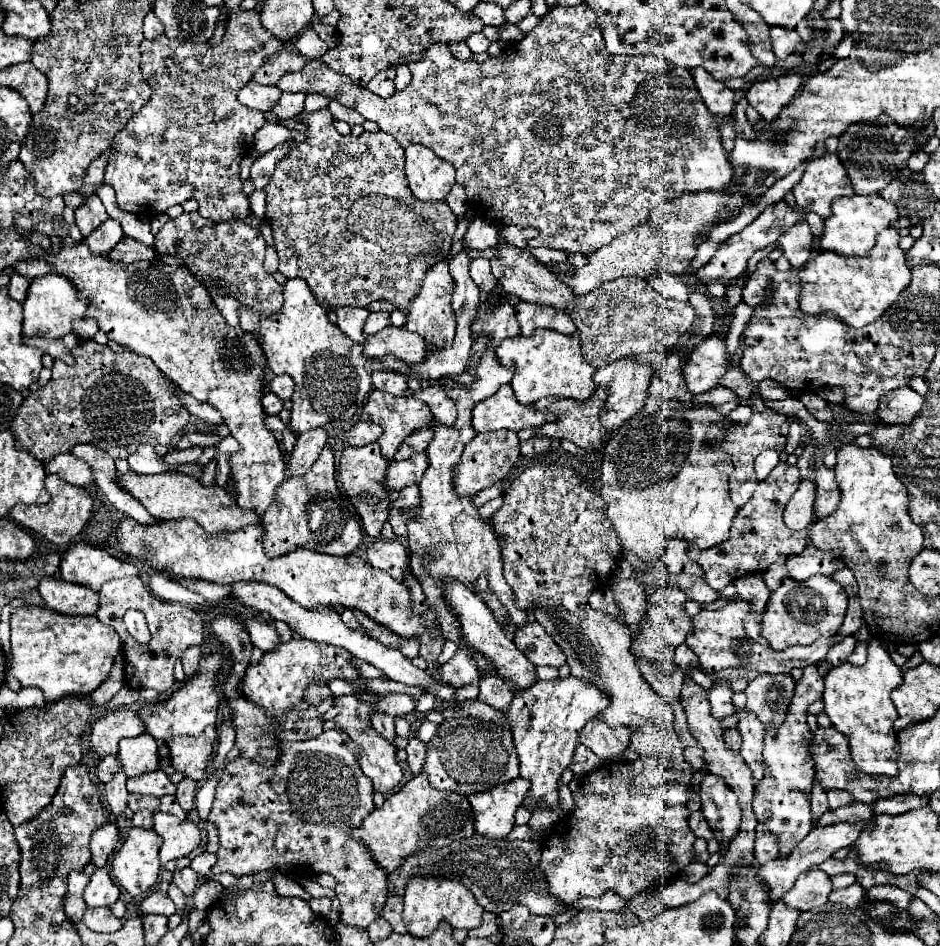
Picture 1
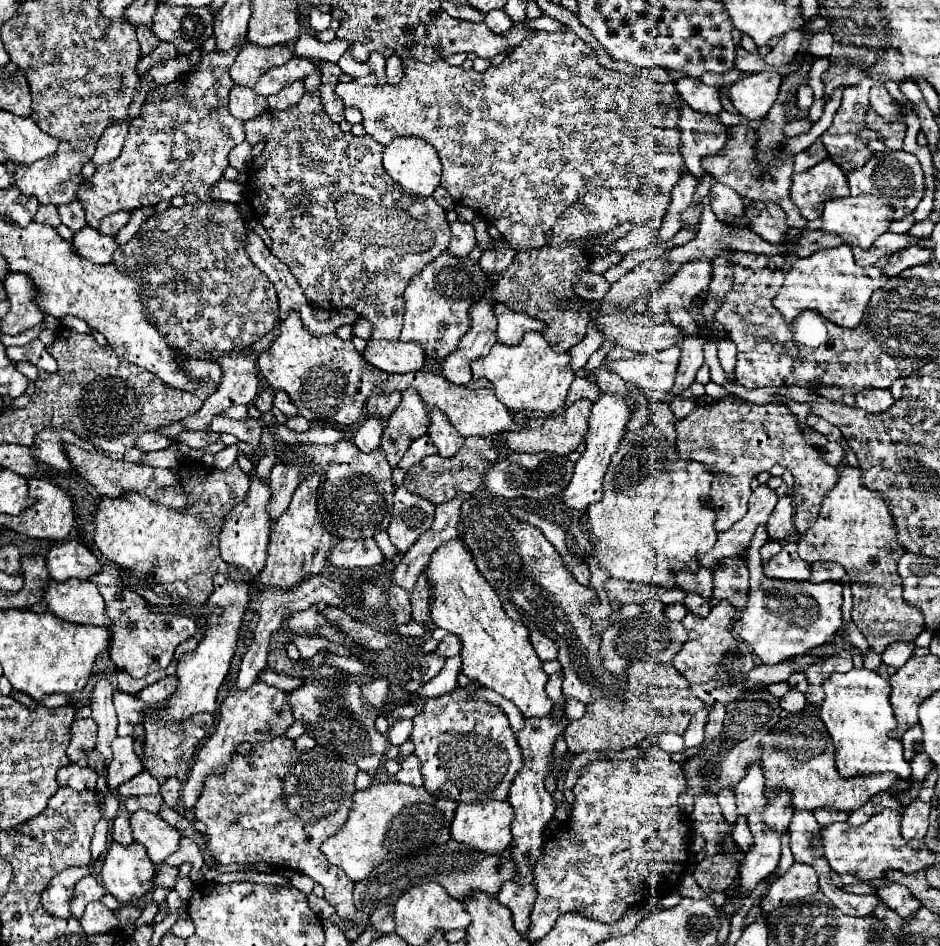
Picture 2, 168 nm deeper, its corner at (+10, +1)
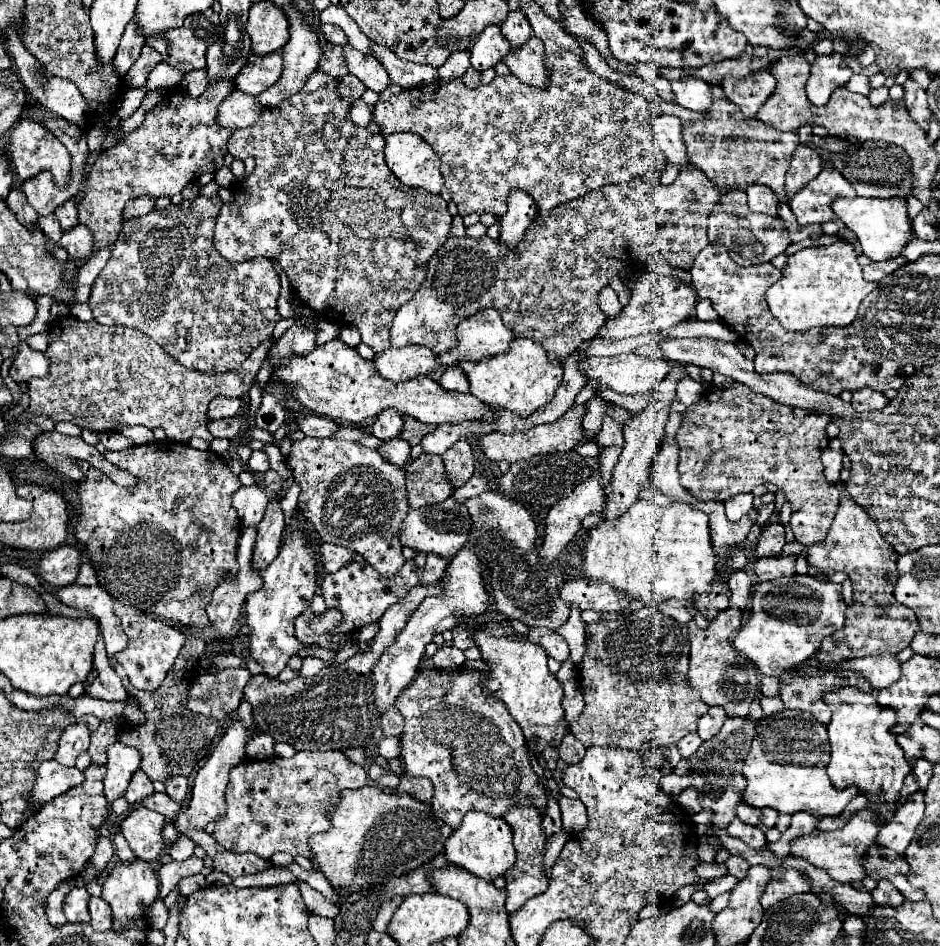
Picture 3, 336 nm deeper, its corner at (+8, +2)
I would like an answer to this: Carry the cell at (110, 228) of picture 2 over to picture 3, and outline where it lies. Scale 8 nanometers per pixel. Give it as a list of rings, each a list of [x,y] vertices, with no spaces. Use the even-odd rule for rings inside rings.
[[[144,195],[144,197],[138,197],[138,199],[132,199],[130,203],[126,203],[124,207],[124,219],[132,219],[132,217],[142,217],[150,211],[154,211],[156,207],[156,201],[150,199],[150,195]]]

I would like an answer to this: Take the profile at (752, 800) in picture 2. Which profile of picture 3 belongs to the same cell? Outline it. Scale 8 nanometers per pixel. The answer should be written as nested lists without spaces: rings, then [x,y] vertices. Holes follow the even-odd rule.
[[[740,803],[736,807],[736,815],[738,815],[740,821],[744,821],[748,825],[754,825],[762,831],[768,831],[770,827],[774,827],[776,819],[778,819],[778,811],[774,811],[774,809],[754,809],[746,803]]]

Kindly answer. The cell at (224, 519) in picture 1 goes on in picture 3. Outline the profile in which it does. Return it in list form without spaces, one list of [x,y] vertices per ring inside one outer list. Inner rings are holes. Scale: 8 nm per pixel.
[[[58,431],[38,435],[38,439],[34,439],[34,455],[74,481],[80,481],[84,477],[78,461],[88,461],[94,469],[104,471],[106,475],[110,475],[110,479],[120,485],[134,485],[136,481],[134,475],[130,477],[128,473],[114,469],[114,465],[106,461],[96,447],[84,443],[80,437],[68,437]]]

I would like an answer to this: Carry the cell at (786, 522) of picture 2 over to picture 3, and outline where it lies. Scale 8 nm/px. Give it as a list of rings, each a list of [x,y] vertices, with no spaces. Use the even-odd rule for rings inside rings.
[[[770,523],[762,529],[762,535],[758,537],[758,543],[754,547],[754,557],[778,557],[782,547],[786,545],[784,539],[784,527],[780,523]]]

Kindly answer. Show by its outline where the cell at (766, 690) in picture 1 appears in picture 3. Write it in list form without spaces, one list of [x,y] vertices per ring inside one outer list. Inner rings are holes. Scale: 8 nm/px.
[[[726,719],[720,733],[704,743],[696,755],[690,757],[692,763],[692,775],[690,775],[690,785],[698,789],[698,799],[702,809],[712,811],[712,821],[710,821],[710,831],[706,833],[708,839],[700,841],[696,851],[700,861],[704,863],[714,863],[716,853],[724,847],[722,841],[718,839],[718,831],[726,829],[730,825],[730,821],[736,817],[734,815],[734,807],[740,803],[740,791],[744,789],[744,781],[742,781],[742,765],[744,765],[744,757],[748,755],[750,743],[756,735],[756,723],[748,721],[748,719]]]

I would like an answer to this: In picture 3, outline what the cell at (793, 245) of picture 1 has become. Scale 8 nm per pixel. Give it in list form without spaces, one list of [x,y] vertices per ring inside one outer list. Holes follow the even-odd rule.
[[[756,183],[756,185],[750,185],[750,189],[746,189],[746,195],[748,195],[748,207],[754,213],[778,215],[778,197],[770,187]]]

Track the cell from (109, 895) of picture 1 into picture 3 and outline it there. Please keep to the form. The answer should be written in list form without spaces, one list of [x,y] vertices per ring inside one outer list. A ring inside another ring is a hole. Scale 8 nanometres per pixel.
[[[74,887],[66,899],[64,899],[64,915],[70,923],[88,923],[90,915],[88,915],[88,899],[90,893],[84,887]]]

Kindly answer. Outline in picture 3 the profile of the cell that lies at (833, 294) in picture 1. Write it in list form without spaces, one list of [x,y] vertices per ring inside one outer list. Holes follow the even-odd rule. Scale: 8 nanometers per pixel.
[[[836,241],[824,247],[806,247],[788,257],[782,279],[768,287],[766,301],[776,321],[788,331],[808,331],[812,327],[846,327],[858,315],[860,301],[878,285],[862,277],[854,247]]]

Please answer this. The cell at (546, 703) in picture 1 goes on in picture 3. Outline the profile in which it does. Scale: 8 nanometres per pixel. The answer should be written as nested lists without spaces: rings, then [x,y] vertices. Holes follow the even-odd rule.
[[[514,807],[504,815],[504,821],[510,825],[514,835],[514,847],[518,851],[516,865],[506,873],[506,909],[508,913],[516,913],[528,899],[544,893],[548,889],[548,879],[544,875],[544,827],[542,815],[536,807]]]

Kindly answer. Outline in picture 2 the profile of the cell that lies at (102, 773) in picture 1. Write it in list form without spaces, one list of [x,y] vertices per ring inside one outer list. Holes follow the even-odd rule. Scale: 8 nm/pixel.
[[[70,764],[70,766],[58,770],[56,780],[60,786],[70,786],[74,790],[94,790],[98,774],[90,766],[82,768],[78,764]]]

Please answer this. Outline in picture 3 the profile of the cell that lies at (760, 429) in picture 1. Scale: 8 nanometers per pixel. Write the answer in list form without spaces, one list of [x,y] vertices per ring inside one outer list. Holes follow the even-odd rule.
[[[734,383],[730,389],[708,389],[698,403],[686,407],[682,425],[676,435],[676,443],[680,449],[680,461],[678,461],[678,473],[680,483],[684,489],[688,489],[696,499],[708,501],[726,501],[728,497],[734,497],[738,493],[752,493],[756,485],[774,483],[786,497],[786,501],[792,505],[792,531],[796,541],[800,541],[806,547],[812,547],[814,543],[820,543],[830,523],[836,515],[842,487],[844,485],[828,485],[824,479],[824,465],[820,461],[822,451],[826,449],[826,425],[830,423],[830,411],[812,411],[812,409],[800,409],[790,407],[772,401],[766,395],[754,393],[746,385]]]

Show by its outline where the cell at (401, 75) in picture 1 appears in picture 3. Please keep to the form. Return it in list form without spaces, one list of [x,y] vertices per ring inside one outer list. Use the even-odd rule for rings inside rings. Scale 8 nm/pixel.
[[[372,43],[372,55],[386,67],[392,83],[398,87],[416,87],[438,79],[438,69],[430,65],[416,65],[410,61],[402,61],[382,45]]]

